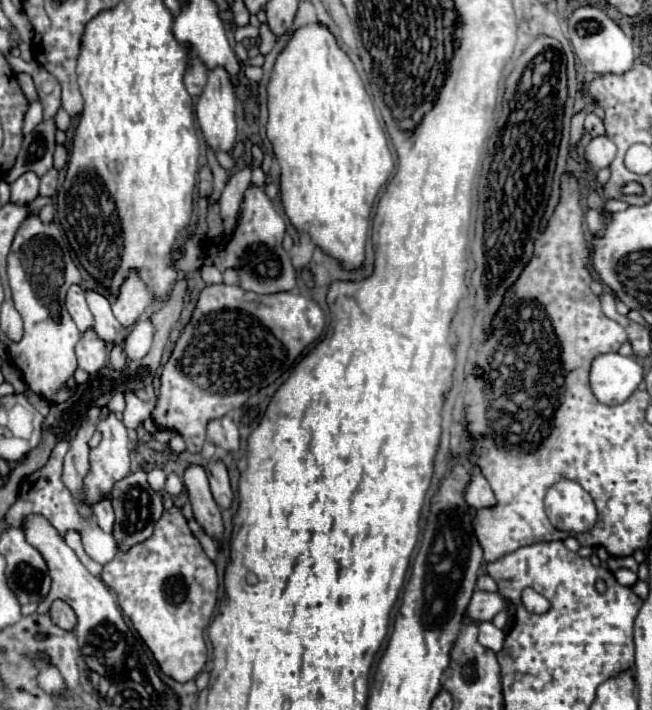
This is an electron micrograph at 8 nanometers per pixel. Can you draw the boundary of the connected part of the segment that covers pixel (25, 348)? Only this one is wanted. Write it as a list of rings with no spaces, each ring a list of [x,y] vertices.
[[[28,215],[24,219],[24,225],[20,225],[12,249],[8,253],[8,279],[10,279],[14,307],[24,319],[24,337],[20,343],[6,343],[8,355],[12,363],[22,371],[28,389],[54,403],[66,401],[68,397],[74,395],[74,389],[68,389],[66,381],[76,371],[74,345],[78,343],[78,329],[74,321],[68,317],[68,311],[64,307],[64,297],[70,285],[82,285],[82,275],[77,264],[70,257],[70,245],[66,243],[66,237],[58,231],[54,223],[44,223],[40,221],[38,215]]]

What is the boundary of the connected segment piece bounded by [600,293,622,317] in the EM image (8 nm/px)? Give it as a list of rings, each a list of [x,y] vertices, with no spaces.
[[[604,293],[600,301],[602,301],[602,309],[604,309],[604,313],[606,313],[608,317],[622,317],[622,315],[616,311],[616,303],[614,303],[614,297],[612,297],[610,293]]]

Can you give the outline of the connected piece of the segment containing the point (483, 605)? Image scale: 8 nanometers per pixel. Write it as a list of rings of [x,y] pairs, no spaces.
[[[476,589],[468,605],[468,617],[474,621],[492,621],[498,611],[506,609],[506,599],[500,593]]]

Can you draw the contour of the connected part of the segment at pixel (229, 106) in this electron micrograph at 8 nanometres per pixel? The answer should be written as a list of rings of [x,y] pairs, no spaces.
[[[224,69],[208,73],[208,85],[198,97],[195,116],[212,151],[230,151],[236,141],[236,95]]]

